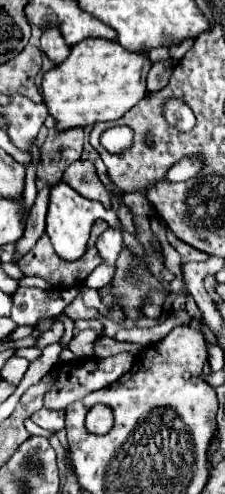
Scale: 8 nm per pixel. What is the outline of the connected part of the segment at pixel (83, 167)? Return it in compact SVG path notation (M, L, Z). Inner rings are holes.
M79 159L75 163L71 163L65 173L63 173L63 181L67 185L71 185L77 193L81 193L83 197L89 197L89 199L97 199L99 203L103 205L111 205L111 199L109 199L109 193L105 189L105 185L101 183L97 171L95 171L95 165L93 161L87 161L87 159Z

